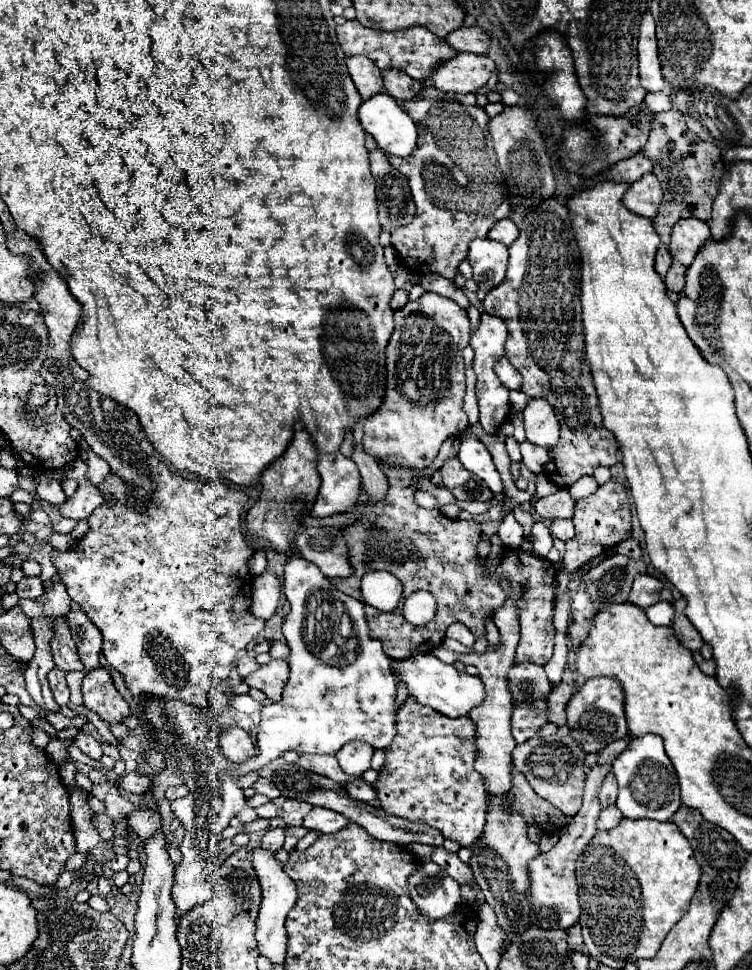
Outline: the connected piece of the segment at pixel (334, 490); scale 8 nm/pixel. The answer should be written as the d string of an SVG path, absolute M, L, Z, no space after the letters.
M342 453L320 455L318 473L322 475L322 485L312 507L312 517L330 517L350 511L362 489L362 477L356 463Z

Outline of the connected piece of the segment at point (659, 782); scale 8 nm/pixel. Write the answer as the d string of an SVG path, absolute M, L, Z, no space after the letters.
M642 735L634 737L630 745L616 757L612 763L612 771L618 779L620 793L618 793L618 809L628 819L656 819L656 821L668 821L678 807L680 801L680 787L678 787L678 775L672 767L672 761L664 753L664 741L658 735Z

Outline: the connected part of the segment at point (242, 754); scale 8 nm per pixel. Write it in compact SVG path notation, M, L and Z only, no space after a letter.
M240 727L225 728L219 733L218 739L219 746L224 749L224 755L236 765L256 755L256 745L250 733L246 733Z

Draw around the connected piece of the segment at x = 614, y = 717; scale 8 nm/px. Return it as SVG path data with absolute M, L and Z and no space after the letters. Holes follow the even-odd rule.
M594 677L588 679L570 699L568 703L568 725L570 725L570 735L588 751L600 751L604 745L610 741L624 737L628 733L626 725L626 713L624 713L624 693L618 681L614 677ZM606 713L606 715L602 715Z

